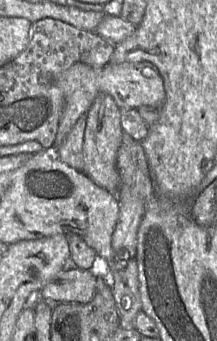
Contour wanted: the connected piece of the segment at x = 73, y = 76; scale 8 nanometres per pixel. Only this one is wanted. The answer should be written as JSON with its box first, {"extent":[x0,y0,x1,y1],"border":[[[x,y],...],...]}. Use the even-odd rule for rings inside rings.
{"extent":[52,62,165,150],"border":[[[77,62],[56,77],[56,85],[64,99],[63,112],[59,121],[52,148],[57,150],[65,141],[77,120],[86,115],[88,109],[100,94],[109,94],[121,110],[138,109],[141,106],[161,107],[165,101],[165,86],[162,76],[155,65],[150,62],[107,63],[101,67],[92,67]]]}

